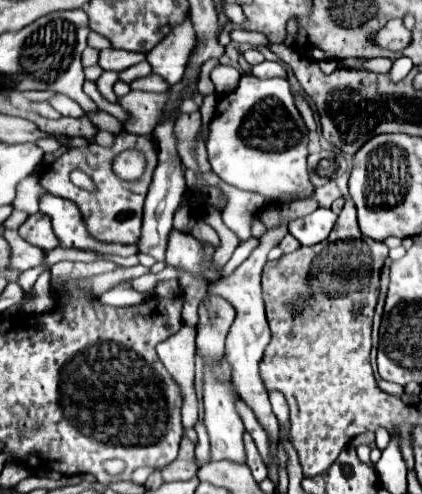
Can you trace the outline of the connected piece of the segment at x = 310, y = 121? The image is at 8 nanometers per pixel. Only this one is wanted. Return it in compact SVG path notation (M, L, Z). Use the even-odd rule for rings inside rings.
M297 96L295 105L304 120L304 124L306 124L306 128L308 128L308 132L314 134L314 132L316 132L316 122L314 119L314 112L309 102L305 98Z

